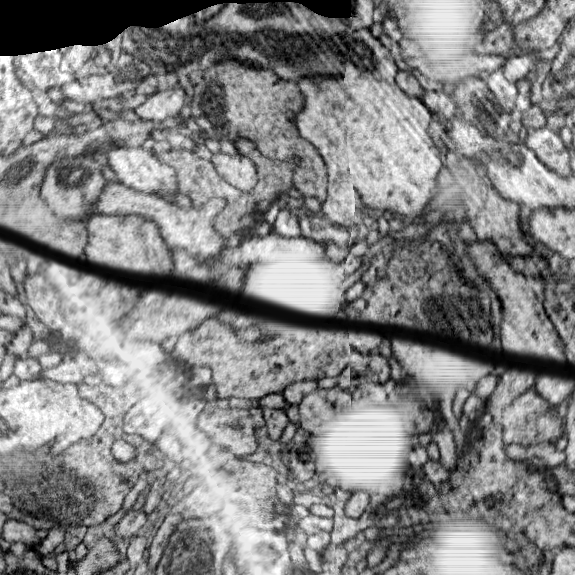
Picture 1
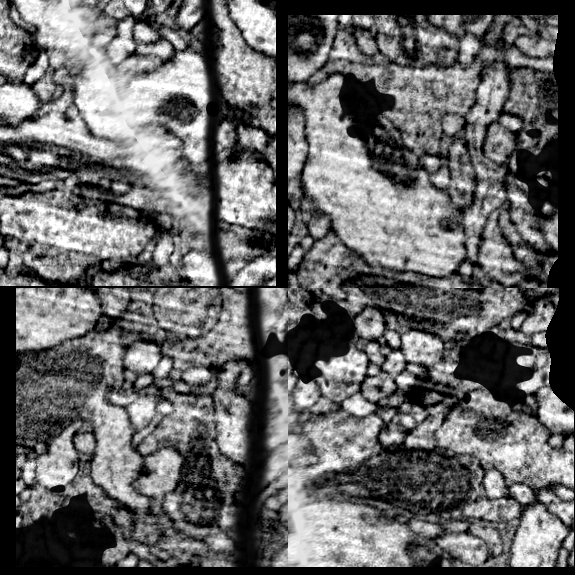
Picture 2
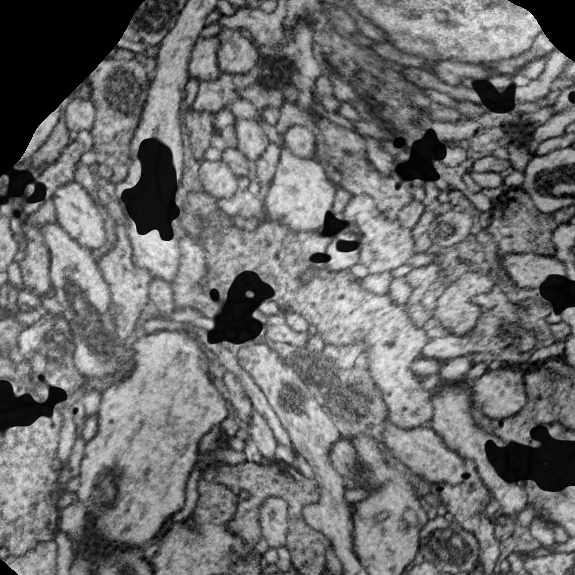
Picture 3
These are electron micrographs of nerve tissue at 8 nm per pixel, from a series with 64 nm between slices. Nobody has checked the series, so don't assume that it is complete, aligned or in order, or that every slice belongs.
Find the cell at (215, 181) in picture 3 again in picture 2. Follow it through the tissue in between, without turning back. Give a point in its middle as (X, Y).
(416, 346)

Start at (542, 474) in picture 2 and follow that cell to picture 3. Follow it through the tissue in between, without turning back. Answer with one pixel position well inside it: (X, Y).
(236, 52)

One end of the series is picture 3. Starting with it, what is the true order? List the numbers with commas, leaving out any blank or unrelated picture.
3, 1, 2

